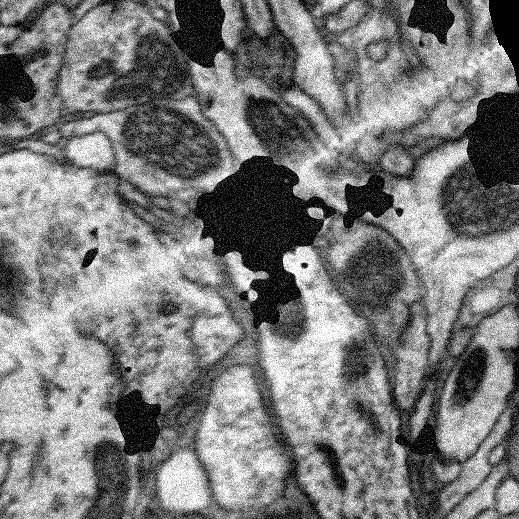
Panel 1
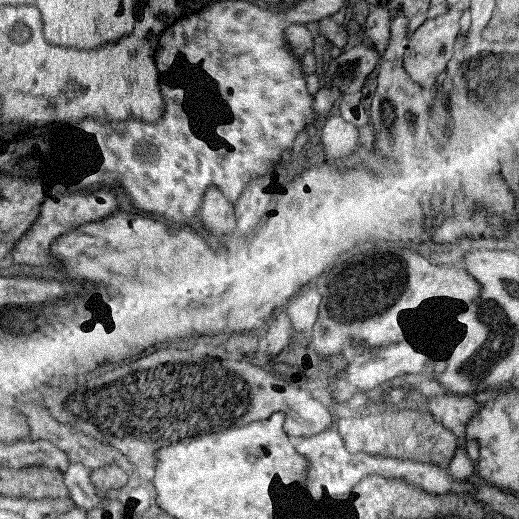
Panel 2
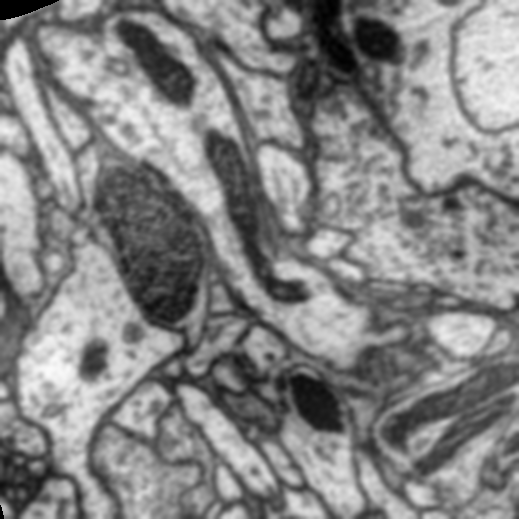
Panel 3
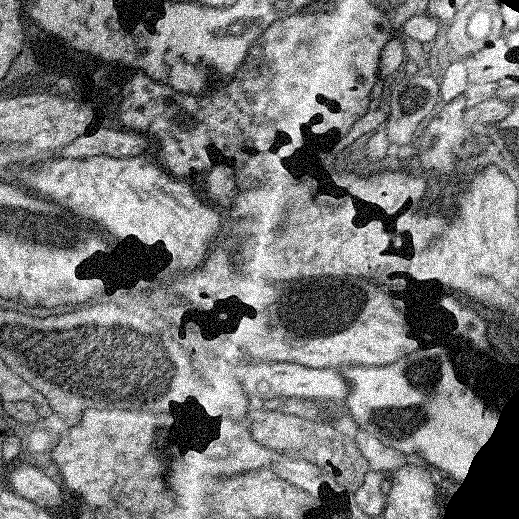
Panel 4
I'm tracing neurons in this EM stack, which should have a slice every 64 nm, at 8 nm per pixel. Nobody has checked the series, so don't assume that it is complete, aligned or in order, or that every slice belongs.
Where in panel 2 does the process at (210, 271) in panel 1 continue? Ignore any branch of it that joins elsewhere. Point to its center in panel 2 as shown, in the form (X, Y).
(219, 216)

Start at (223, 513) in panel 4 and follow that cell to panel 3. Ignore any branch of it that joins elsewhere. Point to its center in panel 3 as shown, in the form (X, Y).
(148, 488)

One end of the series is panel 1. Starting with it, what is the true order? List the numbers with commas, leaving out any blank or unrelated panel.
1, 3, 2, 4

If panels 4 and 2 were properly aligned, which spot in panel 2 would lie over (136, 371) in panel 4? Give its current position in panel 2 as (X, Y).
(205, 399)

